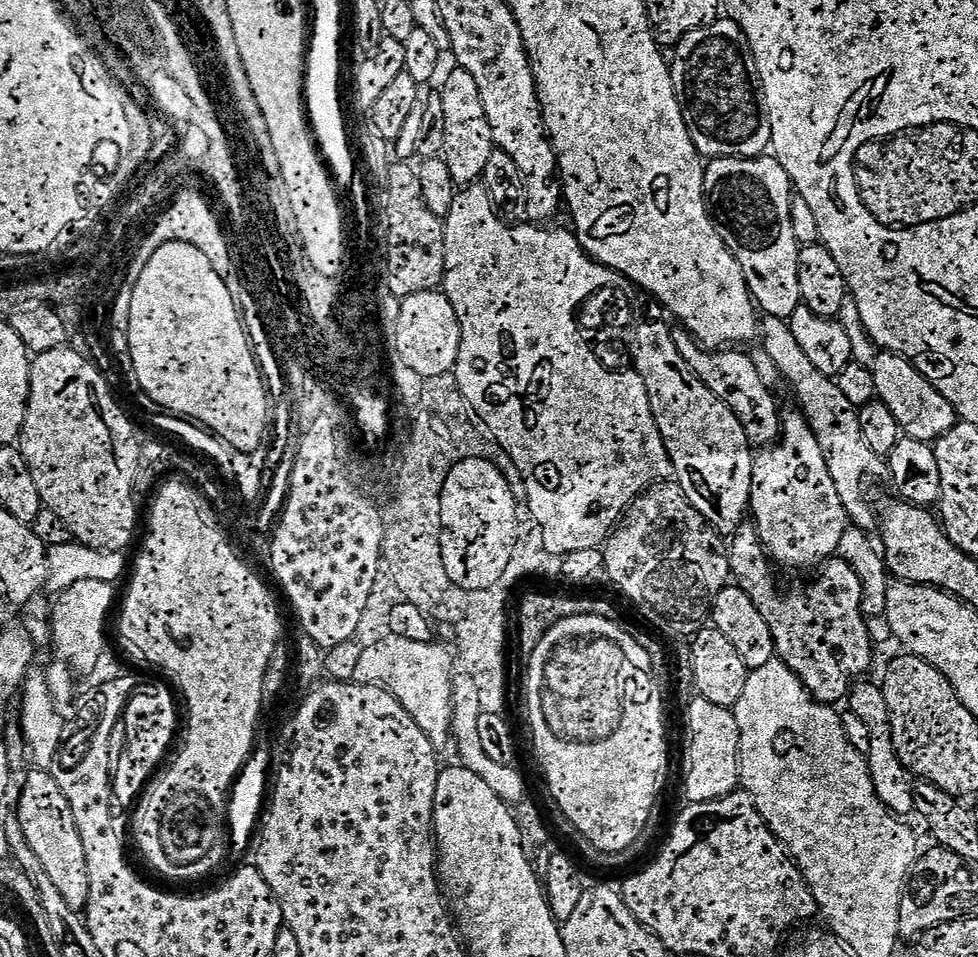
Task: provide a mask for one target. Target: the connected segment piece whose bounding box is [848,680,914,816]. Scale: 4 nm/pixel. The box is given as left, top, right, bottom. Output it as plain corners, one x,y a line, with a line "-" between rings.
866,680
857,681
851,689
848,703
851,710
856,713
857,718
864,724
868,732
868,752
866,748
866,759
868,771
874,782
879,800
886,805
893,815
906,816
914,810
913,783
910,774
902,767
893,748
893,736
889,724
889,712
885,706
883,691
866,683

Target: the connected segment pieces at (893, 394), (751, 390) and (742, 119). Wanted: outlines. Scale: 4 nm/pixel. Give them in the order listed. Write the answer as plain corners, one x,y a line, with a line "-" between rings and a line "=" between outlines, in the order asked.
877,351
871,372
875,399
882,401
886,410
894,414
904,436
915,440
935,442
958,423
954,406
950,406
950,402
946,402
946,398
938,394
936,387
922,375
920,369
912,363
909,357
901,356
898,352
=
740,350
733,352
736,353
733,354
732,360
728,361
727,364
714,365
712,372
702,372
700,376
701,380
716,397
722,398
734,410
736,417
742,422
742,426
747,432
747,438
750,444
759,448
759,446
764,446
772,441
772,443
775,443
782,434
781,411
780,409
778,410
778,406
753,360
740,353
=
707,27
696,28
693,32
687,32
682,39
680,39
679,44
675,45
674,52
676,52
676,57
673,55
670,60
670,67
672,69
672,81
674,82
674,90
678,94
678,102
682,106
682,110
684,111
684,121
686,122
686,126
690,130
690,138
694,142
694,146
698,151
700,151
701,157
707,158
709,161
718,160
721,158
755,158
758,156
765,155
769,151
770,145
772,143
772,131
770,130
770,122
768,121
767,114
764,113
764,102
762,99
762,93
760,90
760,78
756,75
756,65
752,63
752,54
748,51
747,47
739,39
731,40
728,36
719,36
718,33
712,32
716,30
709,30

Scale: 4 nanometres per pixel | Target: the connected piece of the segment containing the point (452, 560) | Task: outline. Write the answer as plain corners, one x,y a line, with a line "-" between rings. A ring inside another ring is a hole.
483,458
458,462
449,470
440,495
442,562
451,582
469,594
483,594
499,585
518,537
515,491
500,470

